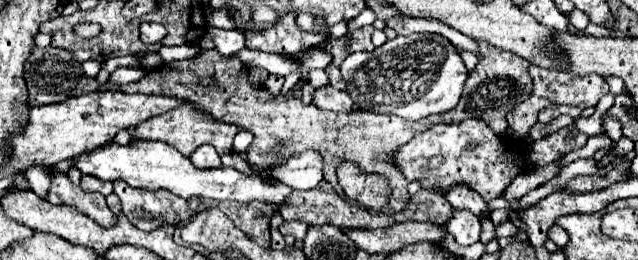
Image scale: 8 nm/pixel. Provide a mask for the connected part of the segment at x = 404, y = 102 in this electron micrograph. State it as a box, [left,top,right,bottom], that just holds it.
[340,34,468,120]

